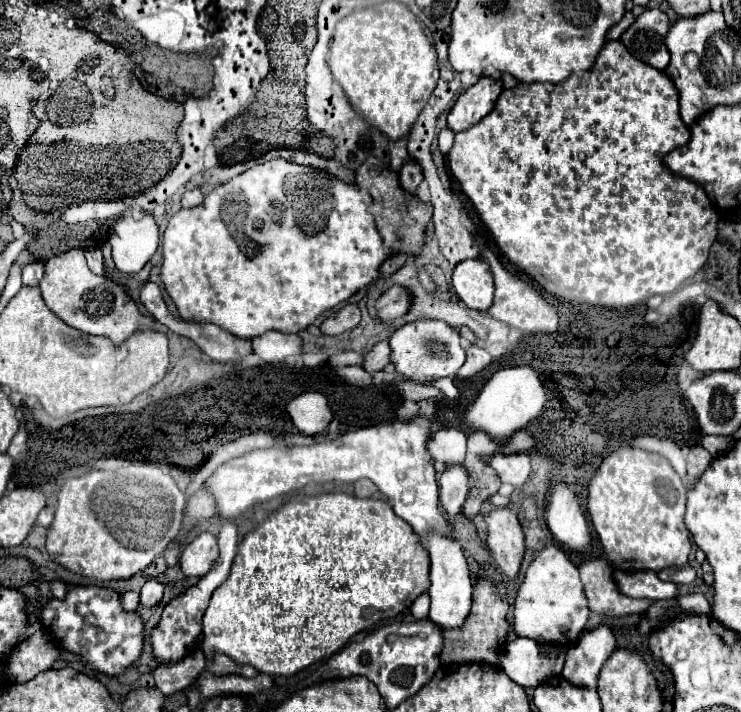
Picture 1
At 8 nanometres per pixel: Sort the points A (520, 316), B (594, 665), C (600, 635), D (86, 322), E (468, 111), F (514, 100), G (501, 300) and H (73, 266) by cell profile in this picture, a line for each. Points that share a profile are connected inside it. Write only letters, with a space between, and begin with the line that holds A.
A G
B C
D H
E
F

